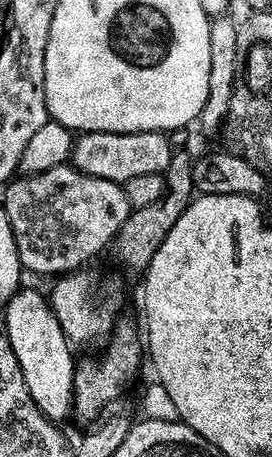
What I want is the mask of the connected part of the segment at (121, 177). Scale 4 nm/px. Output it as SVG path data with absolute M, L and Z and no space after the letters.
M91 130L76 135L71 155L71 165L87 176L99 176L103 180L124 184L131 176L148 176L151 172L164 174L175 151L175 146L168 142L160 130L144 130L120 134Z

